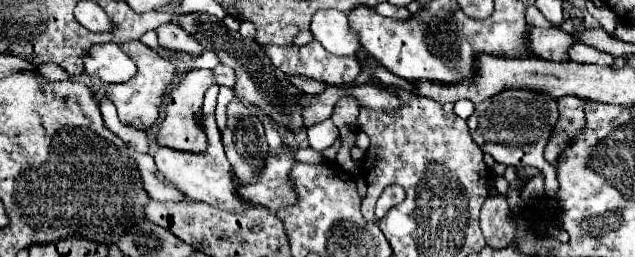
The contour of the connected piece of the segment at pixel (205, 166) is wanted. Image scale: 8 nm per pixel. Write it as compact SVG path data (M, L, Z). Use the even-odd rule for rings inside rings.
M211 86L205 92L205 102L203 102L205 120L203 121L203 126L207 138L209 138L209 146L207 146L205 154L187 154L187 152L177 152L177 150L169 150L169 148L159 148L153 158L155 158L157 168L161 170L161 174L169 182L173 182L183 194L187 194L189 200L205 202L205 204L217 206L221 210L229 210L233 214L239 214L241 210L247 210L249 206L257 206L257 204L245 202L243 198L237 198L237 180L233 178L231 164L225 158L225 150L223 150L221 136L219 136L219 130L217 130L215 118L217 92L219 92L219 86Z

